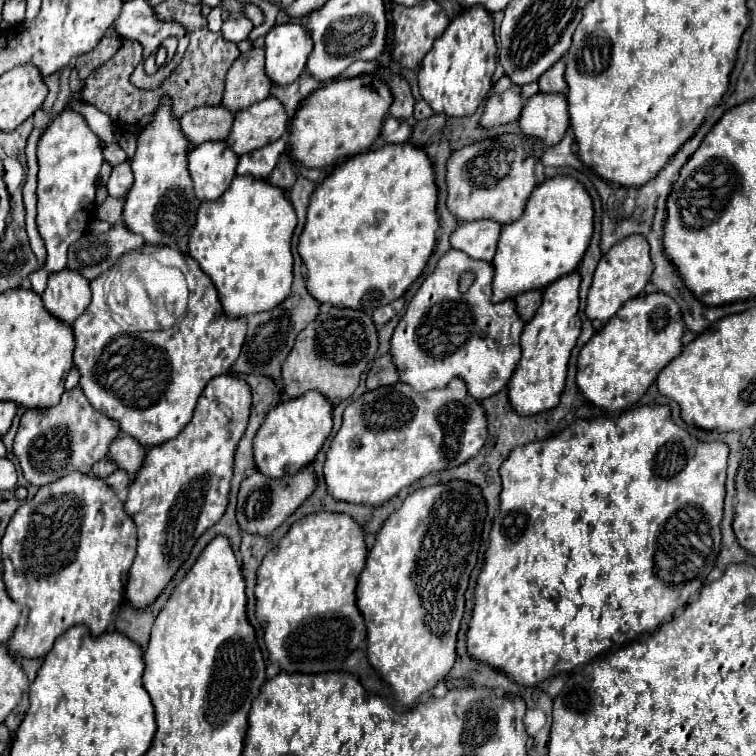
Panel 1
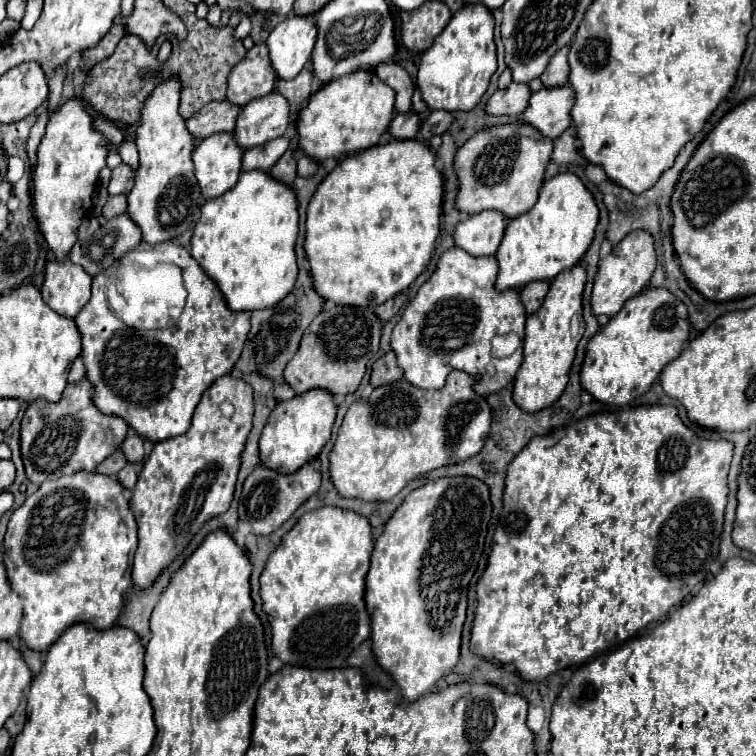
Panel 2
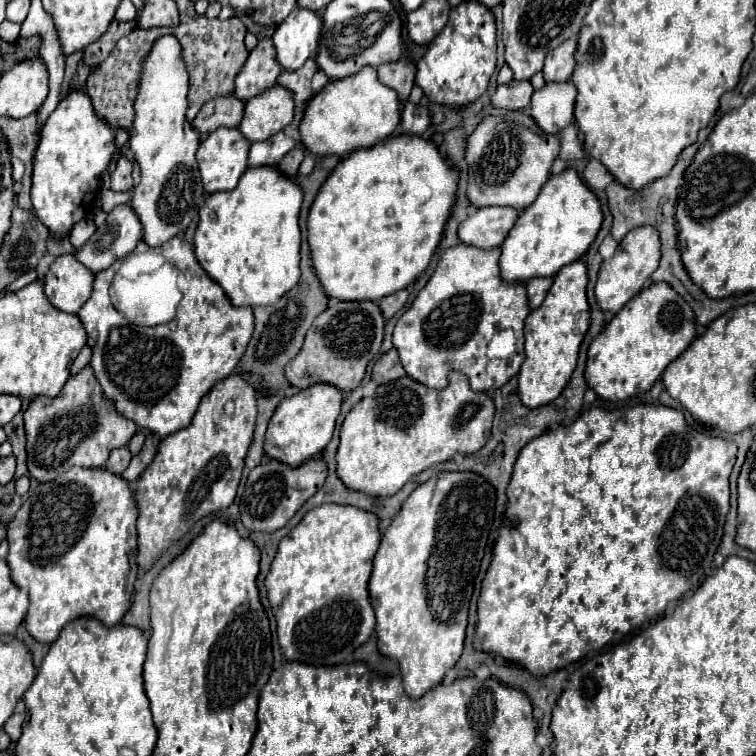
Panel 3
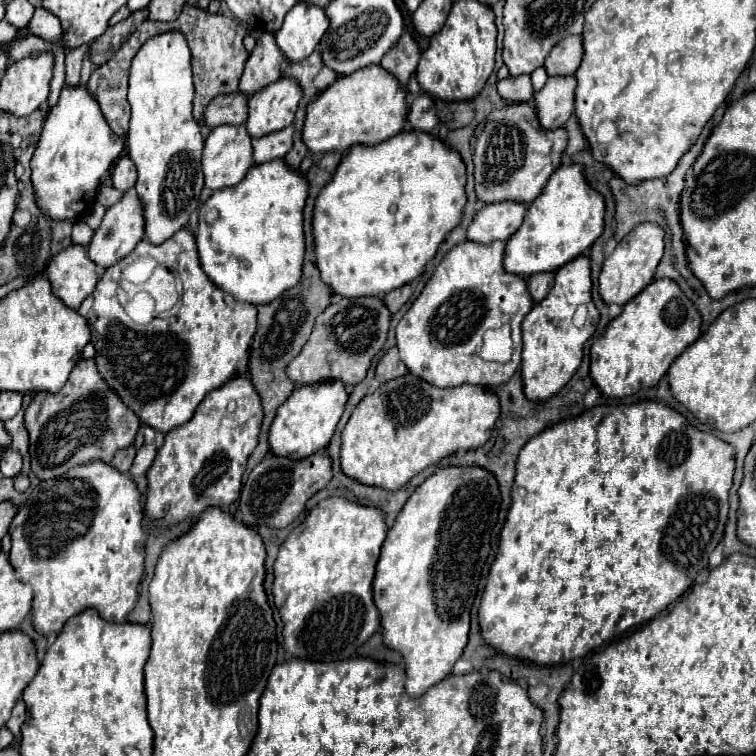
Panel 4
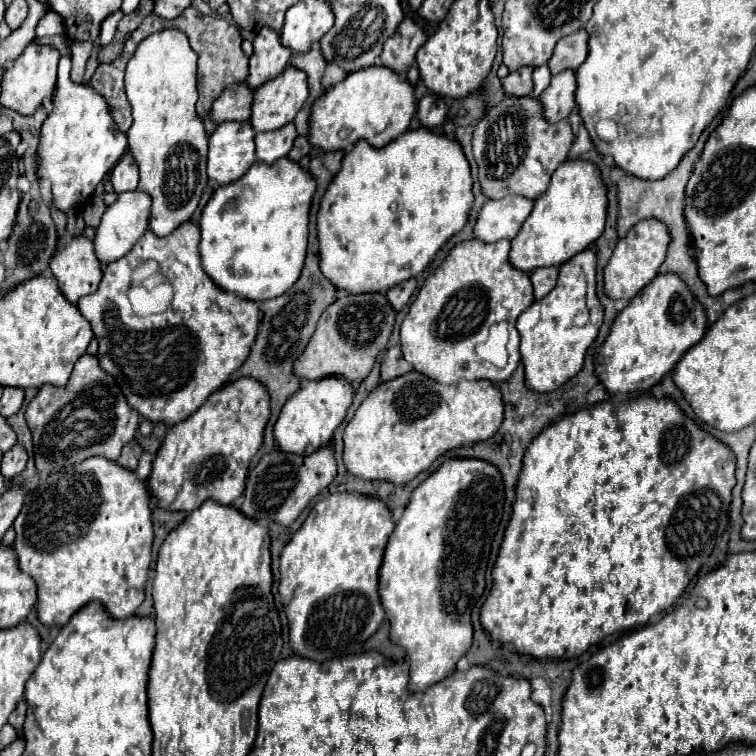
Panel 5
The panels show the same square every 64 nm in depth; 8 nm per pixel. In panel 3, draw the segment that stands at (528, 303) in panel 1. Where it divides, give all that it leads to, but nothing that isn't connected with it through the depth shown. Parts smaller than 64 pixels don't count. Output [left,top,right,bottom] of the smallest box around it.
[526,280,552,308]

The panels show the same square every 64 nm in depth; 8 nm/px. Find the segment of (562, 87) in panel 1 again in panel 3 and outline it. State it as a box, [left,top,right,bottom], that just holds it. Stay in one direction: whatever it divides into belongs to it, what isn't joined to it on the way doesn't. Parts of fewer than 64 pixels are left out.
[544,38,576,82]

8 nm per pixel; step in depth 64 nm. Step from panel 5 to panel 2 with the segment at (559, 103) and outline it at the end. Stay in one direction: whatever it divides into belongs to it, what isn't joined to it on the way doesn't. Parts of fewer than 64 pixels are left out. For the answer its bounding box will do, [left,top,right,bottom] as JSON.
[522,86,572,140]

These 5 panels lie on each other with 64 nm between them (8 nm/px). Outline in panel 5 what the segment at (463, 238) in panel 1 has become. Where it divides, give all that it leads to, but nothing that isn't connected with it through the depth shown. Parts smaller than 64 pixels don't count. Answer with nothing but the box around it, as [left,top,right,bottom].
[474,196,534,242]

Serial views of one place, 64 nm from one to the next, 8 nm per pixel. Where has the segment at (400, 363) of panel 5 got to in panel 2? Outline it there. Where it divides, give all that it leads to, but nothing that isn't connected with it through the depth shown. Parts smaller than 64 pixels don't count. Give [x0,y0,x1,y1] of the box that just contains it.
[370,350,404,388]

